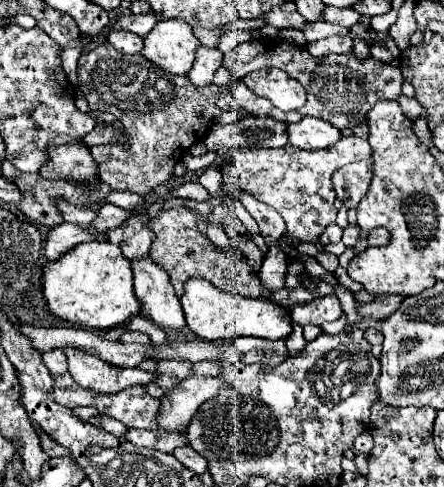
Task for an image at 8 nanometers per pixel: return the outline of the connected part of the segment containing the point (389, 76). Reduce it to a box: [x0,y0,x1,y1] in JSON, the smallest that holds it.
[223,39,403,129]

